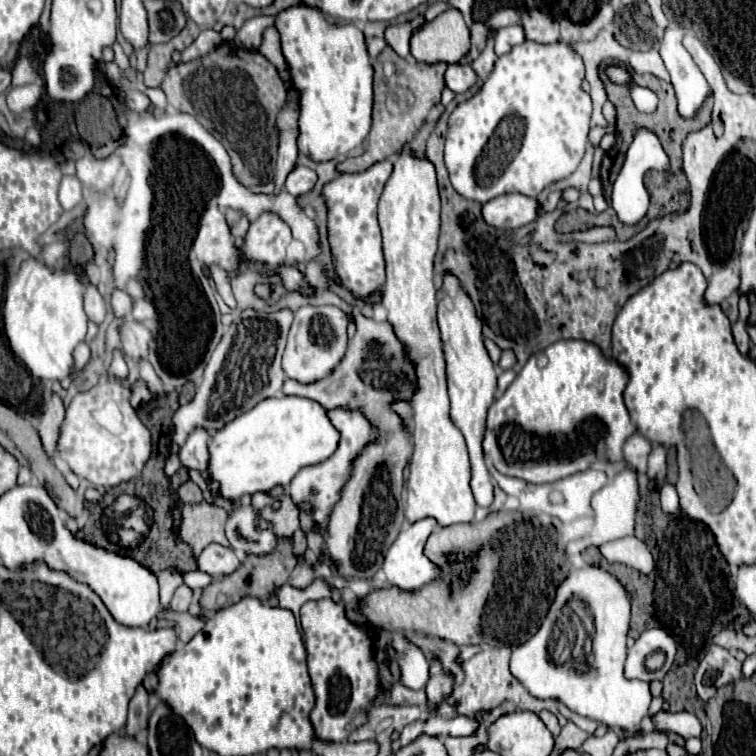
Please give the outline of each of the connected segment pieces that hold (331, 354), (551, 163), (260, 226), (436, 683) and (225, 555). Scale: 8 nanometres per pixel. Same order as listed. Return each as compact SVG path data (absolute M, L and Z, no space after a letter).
M302 306L294 314L294 322L288 334L286 350L282 356L282 370L288 378L300 384L312 384L328 376L342 360L348 344L346 336L348 316L336 306Z
M526 40L508 54L500 56L484 88L470 100L458 104L450 114L444 160L454 190L464 198L486 204L488 200L508 192L538 196L552 182L568 178L584 156L590 130L592 102L580 86L582 80L582 58L572 50L570 44L562 40L556 44L538 44Z
M264 212L260 214L258 220L254 220L250 224L250 230L246 234L246 242L242 246L242 252L246 258L256 260L256 262L264 262L264 264L282 264L286 258L286 246L292 240L292 232L288 228L288 224L276 216L274 212Z
M434 662L430 666L430 682L426 684L426 694L428 694L428 710L434 710L438 702L442 702L452 690L452 678L444 674L442 666Z
M210 544L204 548L204 552L198 556L198 568L212 578L228 576L240 566L238 556L234 554L232 548L224 548L220 544Z

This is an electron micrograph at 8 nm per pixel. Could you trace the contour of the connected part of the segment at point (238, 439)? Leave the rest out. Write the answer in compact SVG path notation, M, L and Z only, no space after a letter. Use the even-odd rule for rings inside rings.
M278 396L268 398L256 404L252 410L244 412L230 424L226 424L222 430L218 430L210 442L210 474L220 484L222 498L242 498L242 494L254 494L254 492L268 492L274 486L288 486L290 480L296 476L300 468L320 464L328 460L340 440L340 432L332 426L328 418L328 410L318 404L316 400L300 398L300 396Z

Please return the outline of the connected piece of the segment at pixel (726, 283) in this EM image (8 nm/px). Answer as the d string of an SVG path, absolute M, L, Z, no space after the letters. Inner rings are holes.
M734 256L726 264L720 264L710 278L708 290L706 290L706 302L720 304L724 298L728 298L732 292L736 292L740 286L740 258Z

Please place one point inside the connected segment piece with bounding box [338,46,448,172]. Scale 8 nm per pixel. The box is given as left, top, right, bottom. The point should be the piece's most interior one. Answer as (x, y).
(404, 92)

